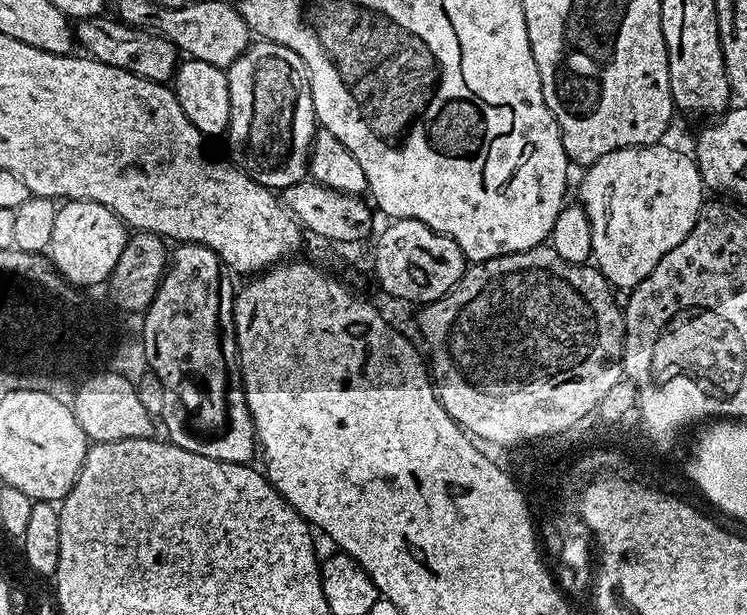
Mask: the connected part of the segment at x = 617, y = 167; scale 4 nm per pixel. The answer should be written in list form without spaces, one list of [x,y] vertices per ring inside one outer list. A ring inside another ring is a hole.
[[[667,143],[648,144],[645,148],[623,148],[622,150],[614,150],[610,154],[606,154],[602,158],[598,158],[594,163],[587,165],[584,177],[580,180],[580,197],[579,203],[582,205],[584,212],[588,215],[590,222],[590,234],[592,235],[592,260],[595,267],[600,269],[600,273],[604,275],[609,285],[615,286],[617,289],[631,290],[644,281],[650,274],[650,270],[654,270],[654,266],[658,266],[658,262],[662,262],[662,258],[666,254],[670,254],[670,250],[674,250],[674,246],[678,246],[678,242],[682,242],[682,238],[686,238],[686,234],[690,234],[690,230],[694,226],[694,222],[698,218],[700,208],[706,202],[706,189],[704,180],[700,176],[700,166],[696,163],[691,155],[688,156],[684,152],[679,152],[676,148],[667,148]]]

